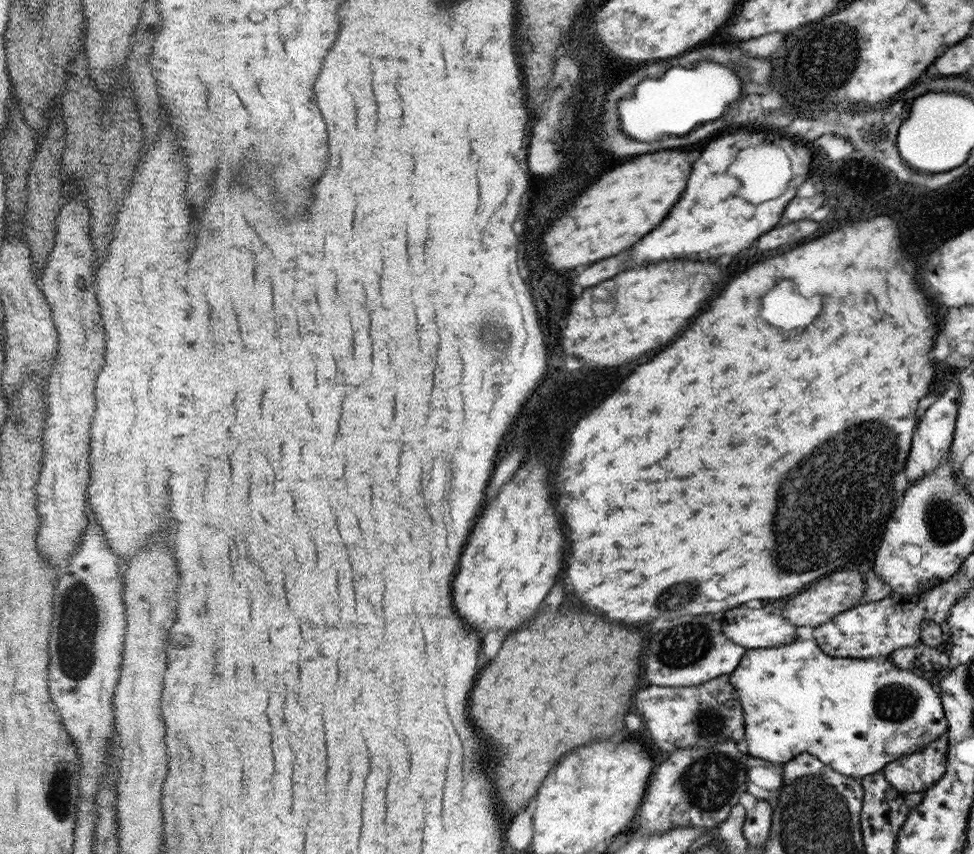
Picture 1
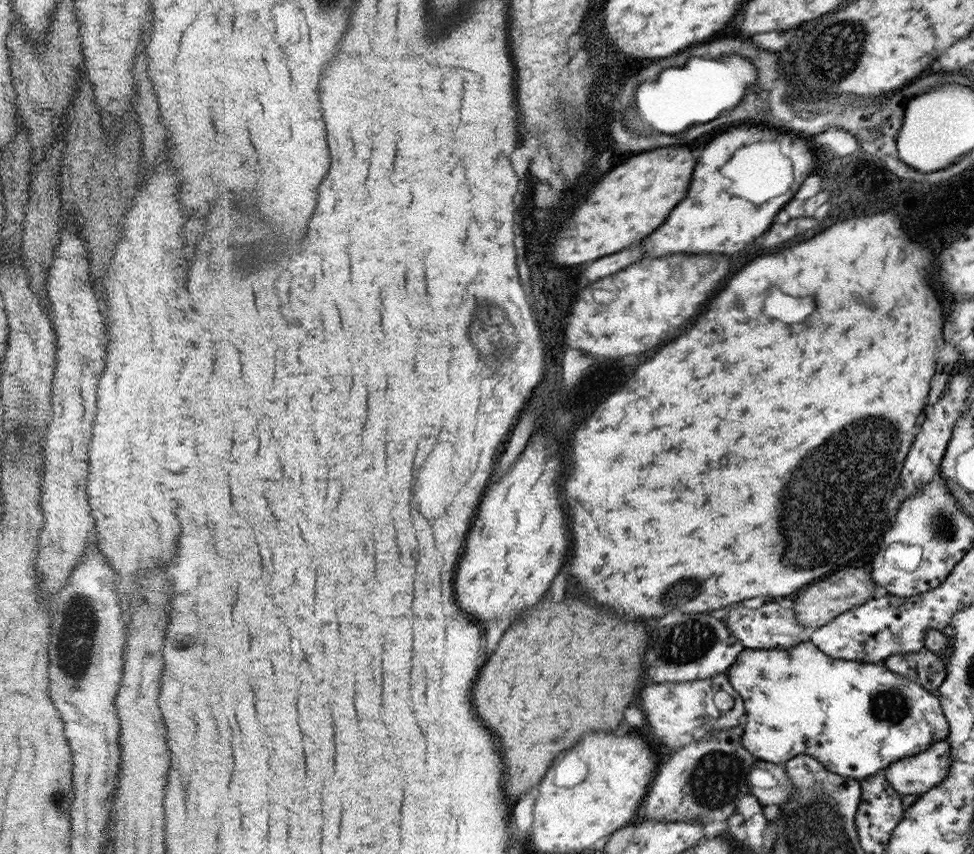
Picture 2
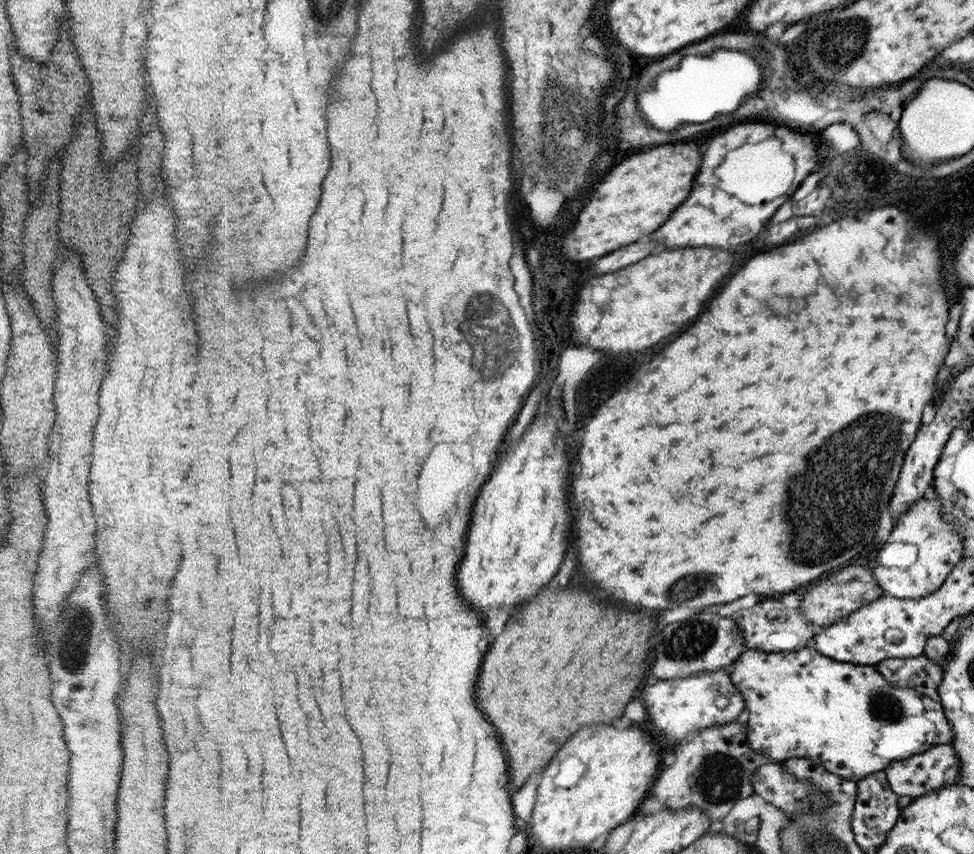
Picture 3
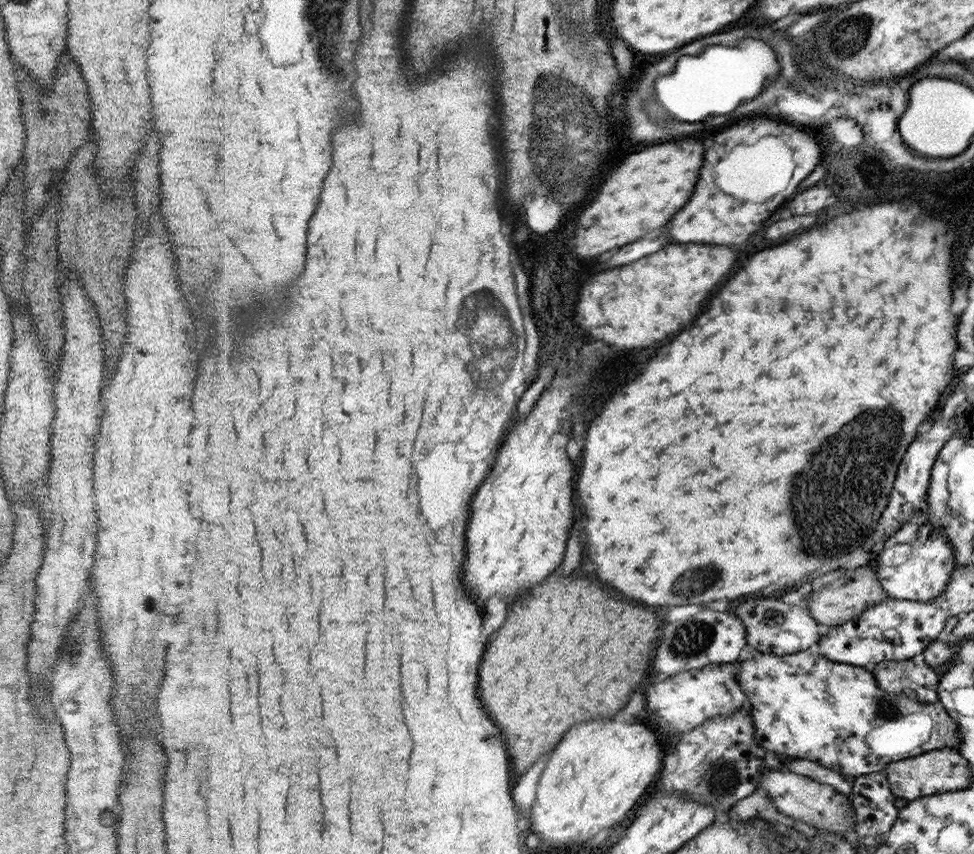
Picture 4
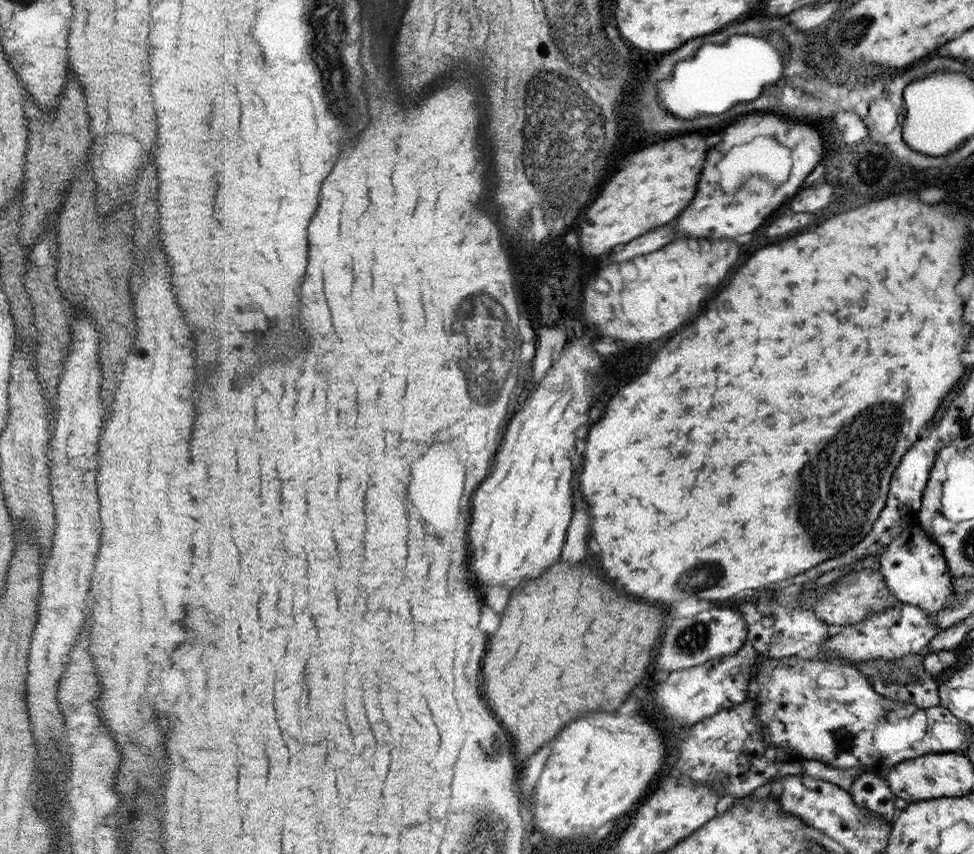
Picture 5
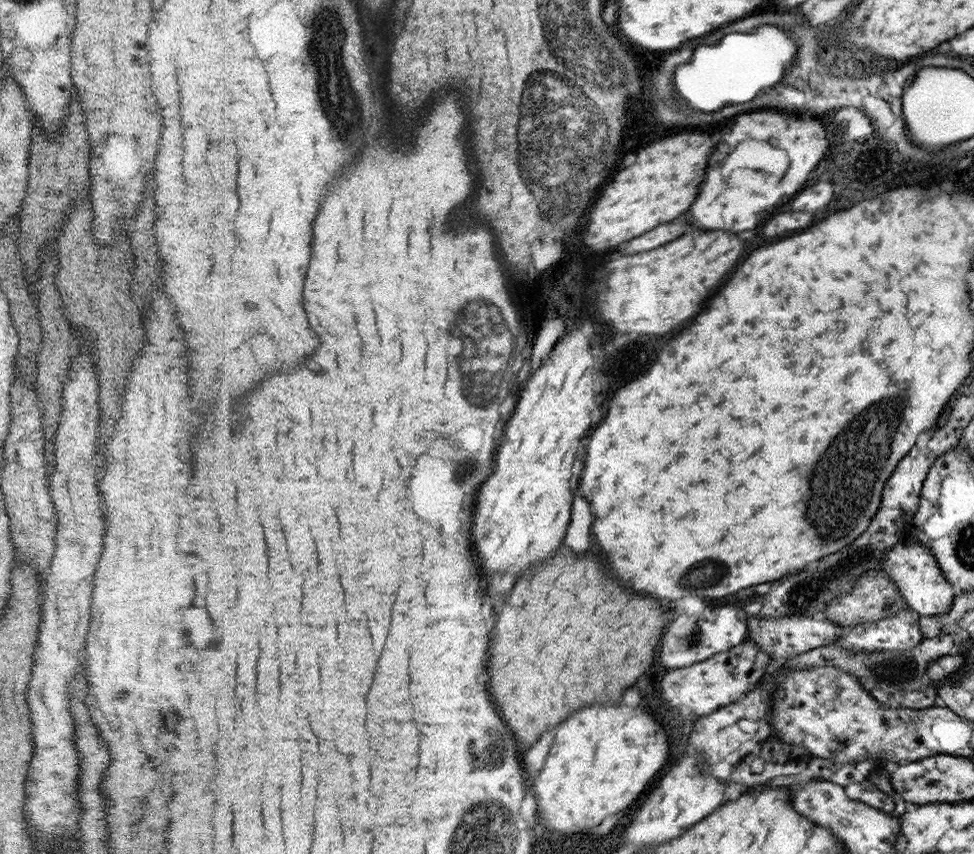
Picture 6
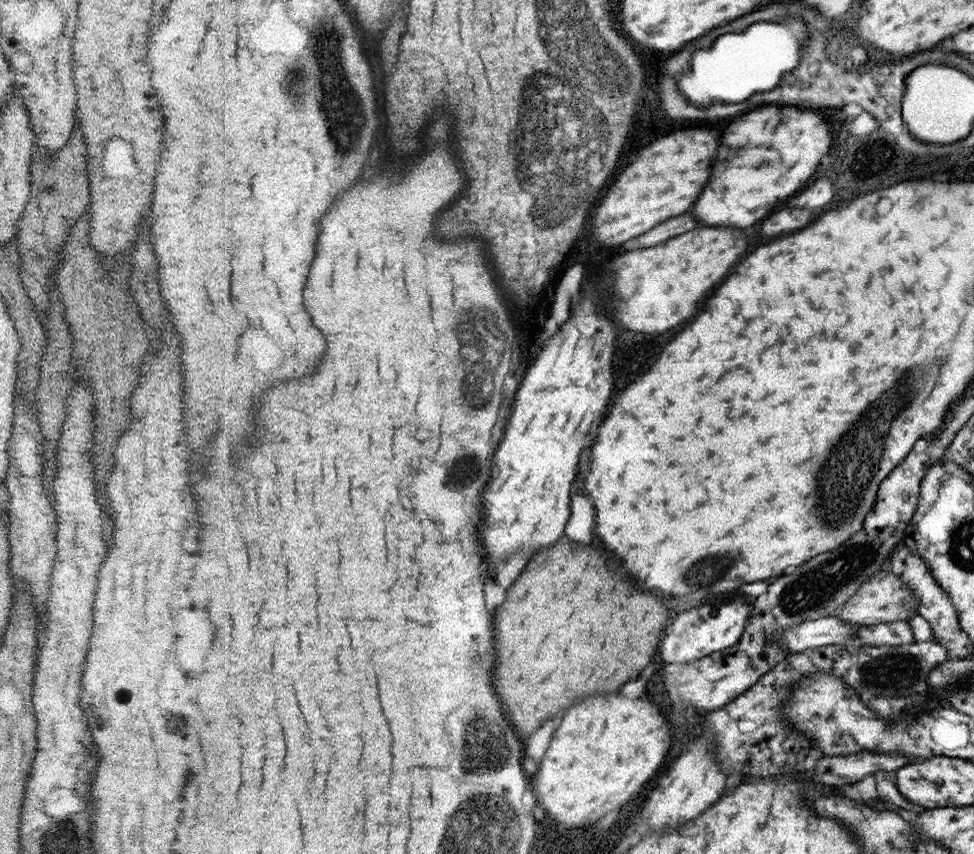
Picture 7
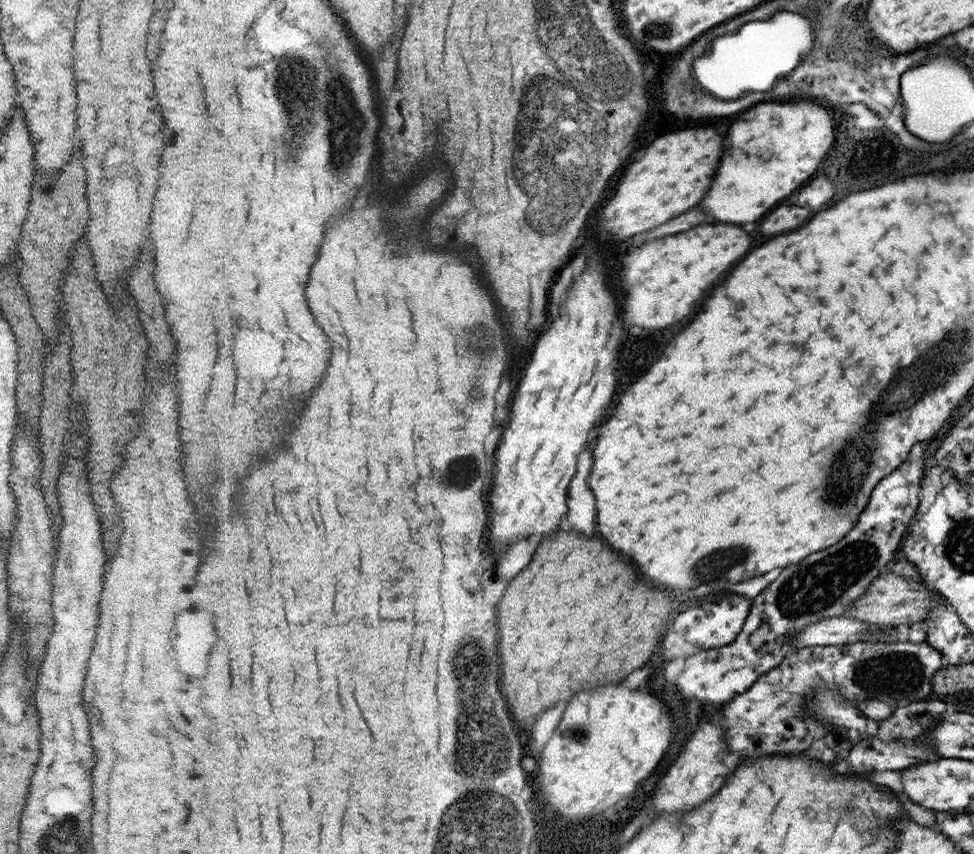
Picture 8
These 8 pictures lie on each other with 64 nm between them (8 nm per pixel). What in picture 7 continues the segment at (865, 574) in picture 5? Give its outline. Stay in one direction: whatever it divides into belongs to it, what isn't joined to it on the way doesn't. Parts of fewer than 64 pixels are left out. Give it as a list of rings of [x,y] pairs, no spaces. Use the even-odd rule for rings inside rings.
[[[884,568],[868,577],[868,581],[862,585],[859,591],[835,612],[835,617],[844,622],[872,625],[911,619],[917,612],[918,602],[914,600],[912,591],[908,590],[898,576],[892,574],[888,568]]]

